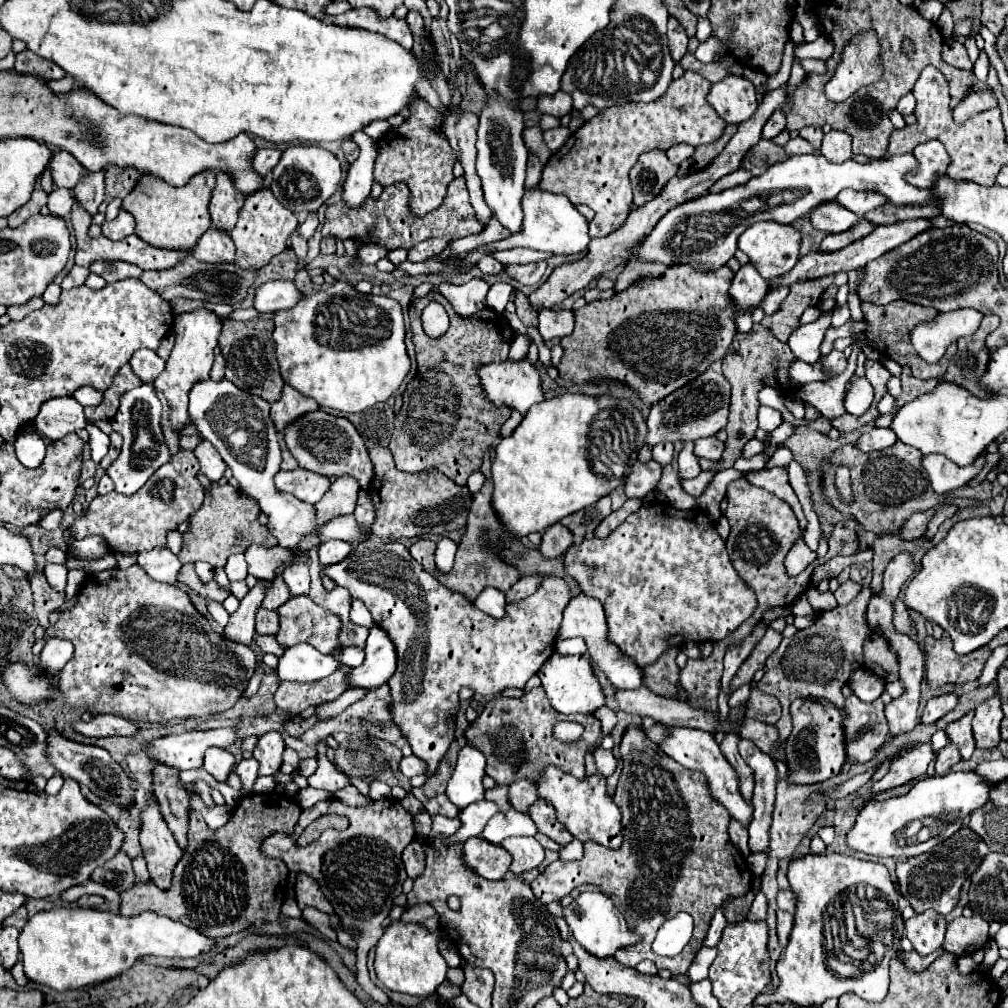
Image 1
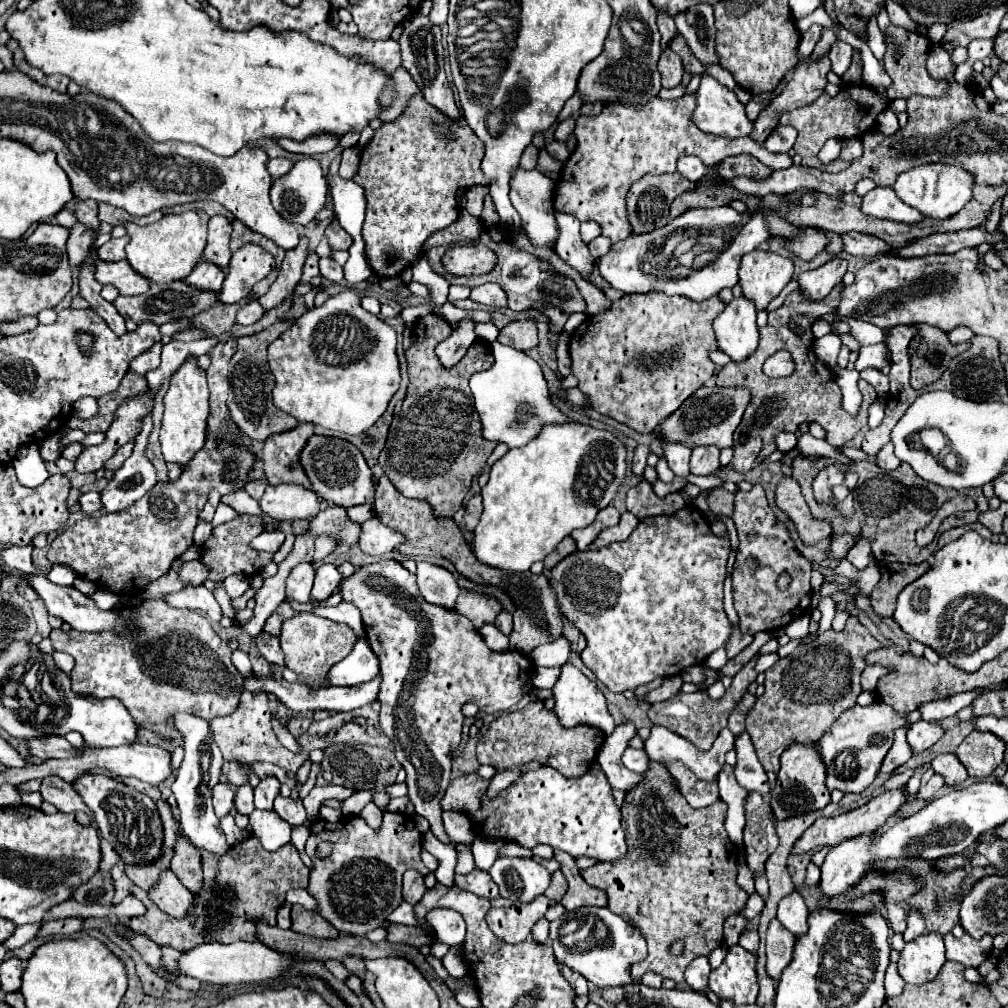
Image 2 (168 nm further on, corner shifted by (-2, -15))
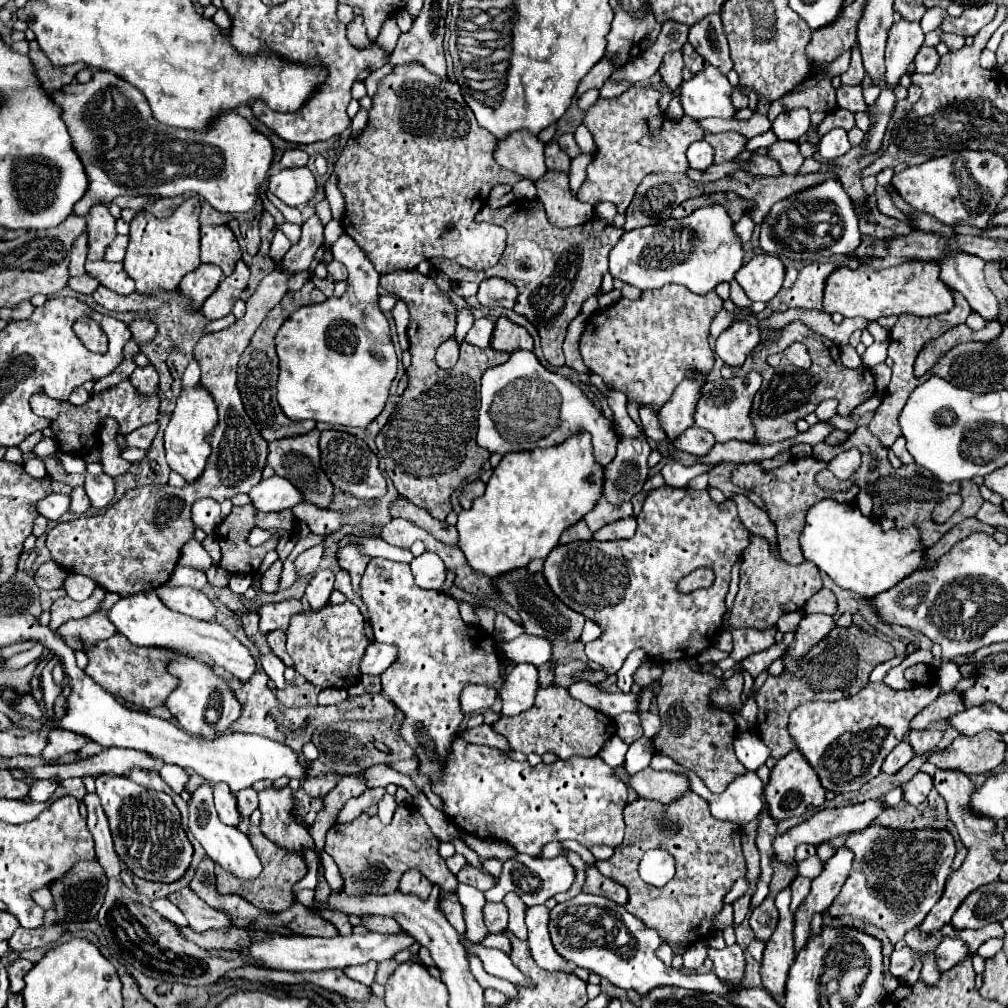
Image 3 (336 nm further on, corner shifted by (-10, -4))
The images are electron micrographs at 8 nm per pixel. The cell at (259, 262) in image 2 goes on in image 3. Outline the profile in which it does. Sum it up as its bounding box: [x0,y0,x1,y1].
[202,261,250,321]

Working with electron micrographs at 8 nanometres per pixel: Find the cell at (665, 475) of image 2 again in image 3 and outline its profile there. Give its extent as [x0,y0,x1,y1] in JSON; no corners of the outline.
[640,407,664,441]

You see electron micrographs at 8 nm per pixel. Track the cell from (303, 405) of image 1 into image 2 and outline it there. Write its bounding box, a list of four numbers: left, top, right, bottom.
[262,424,314,488]

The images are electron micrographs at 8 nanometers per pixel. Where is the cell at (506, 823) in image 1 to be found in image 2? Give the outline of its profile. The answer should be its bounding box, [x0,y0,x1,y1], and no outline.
[472,836,506,870]

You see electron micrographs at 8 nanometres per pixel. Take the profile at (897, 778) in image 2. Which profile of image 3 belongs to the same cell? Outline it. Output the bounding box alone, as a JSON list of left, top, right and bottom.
[930,731,1006,775]

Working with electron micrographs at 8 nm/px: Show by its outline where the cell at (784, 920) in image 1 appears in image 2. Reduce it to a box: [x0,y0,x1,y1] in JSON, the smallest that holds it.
[766,918,796,980]

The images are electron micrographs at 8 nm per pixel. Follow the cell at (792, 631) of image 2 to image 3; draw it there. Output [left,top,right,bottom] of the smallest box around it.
[740,633,794,677]

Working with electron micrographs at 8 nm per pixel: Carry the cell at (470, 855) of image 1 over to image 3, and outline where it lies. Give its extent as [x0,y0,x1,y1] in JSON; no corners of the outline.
[456,865,494,893]

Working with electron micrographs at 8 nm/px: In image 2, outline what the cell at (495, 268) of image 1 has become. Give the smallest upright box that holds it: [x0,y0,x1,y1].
[470,284,506,306]

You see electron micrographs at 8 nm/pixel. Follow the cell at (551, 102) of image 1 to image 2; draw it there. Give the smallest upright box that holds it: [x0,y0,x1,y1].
[558,94,582,120]

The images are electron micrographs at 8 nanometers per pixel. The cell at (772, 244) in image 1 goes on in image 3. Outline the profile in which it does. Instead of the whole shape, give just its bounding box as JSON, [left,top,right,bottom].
[736,255,784,303]

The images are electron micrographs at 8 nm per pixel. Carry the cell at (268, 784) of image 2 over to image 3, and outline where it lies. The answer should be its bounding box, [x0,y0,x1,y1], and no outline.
[258,787,312,857]

